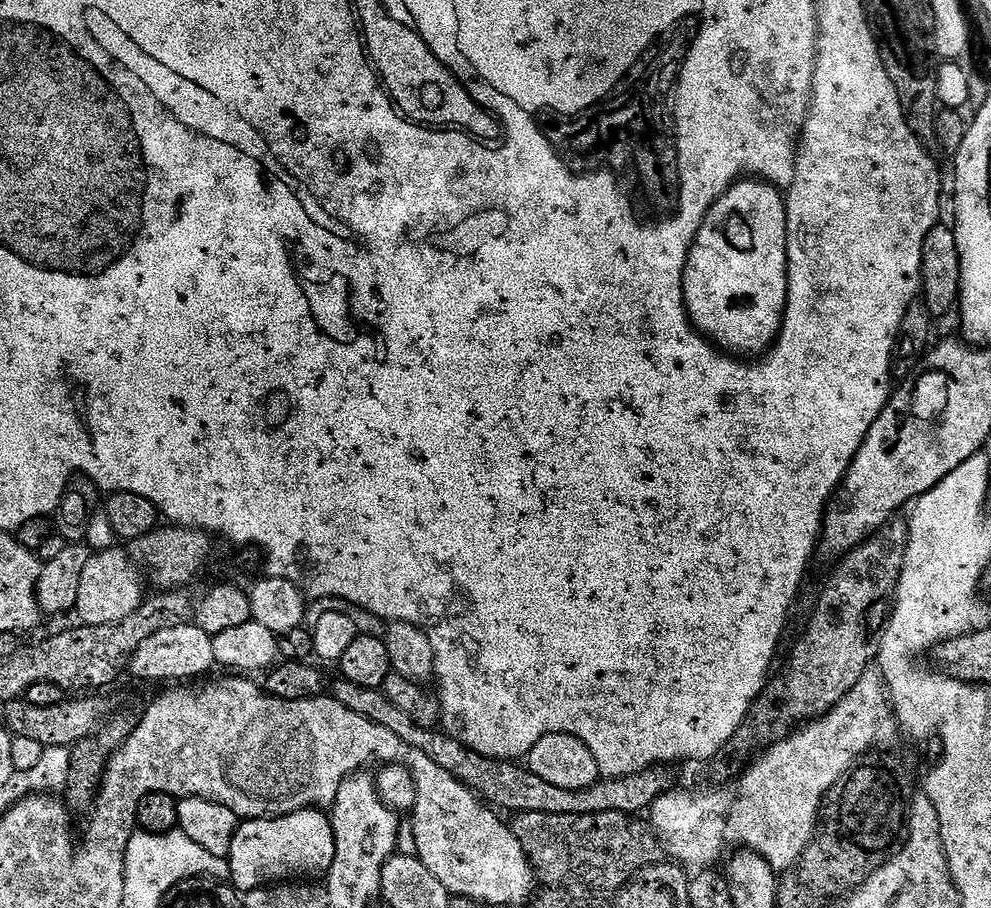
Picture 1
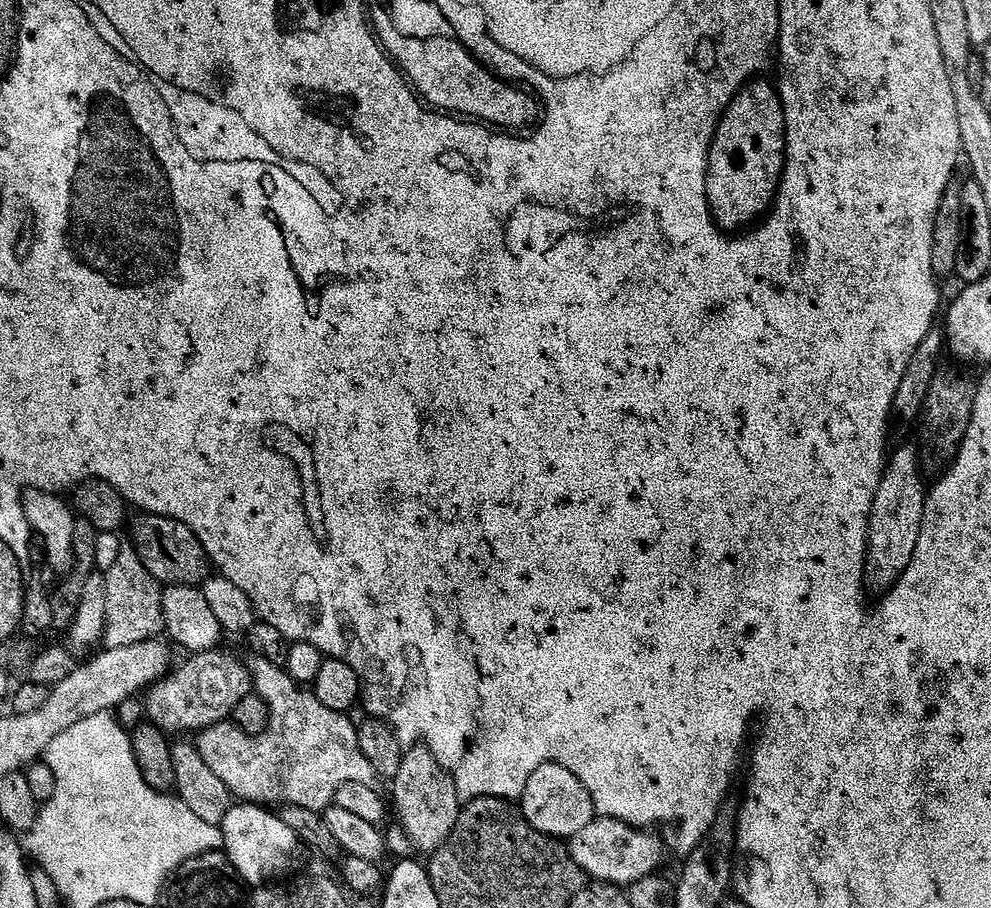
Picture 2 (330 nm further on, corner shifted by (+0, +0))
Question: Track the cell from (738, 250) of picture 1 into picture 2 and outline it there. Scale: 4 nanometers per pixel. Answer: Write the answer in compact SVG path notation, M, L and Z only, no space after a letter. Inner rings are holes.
M764 78L753 79L746 90L739 92L730 102L716 125L716 133L712 135L712 147L708 150L708 210L712 213L713 221L724 230L744 230L749 227L747 224L751 220L759 221L771 209L776 193L780 190L780 177L784 174L784 146L780 139L784 126L784 108L780 104L777 85L767 84L760 79Z

